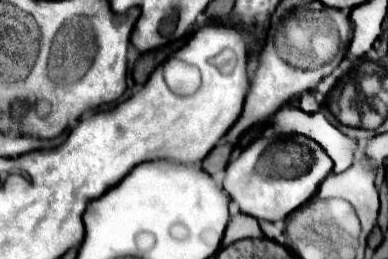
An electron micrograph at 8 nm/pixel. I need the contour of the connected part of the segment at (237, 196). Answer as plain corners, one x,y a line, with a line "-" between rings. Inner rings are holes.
253,142
245,150
241,150
237,154
237,158
231,158
231,162
227,164
223,188
243,214
249,214
257,220
271,220
271,222
283,220
287,214
291,214
301,204
305,204
305,200
309,200
309,196
313,196
313,192
317,192
317,184
321,184
321,180
333,168
333,162
321,150
315,156
315,160
311,162
311,168
307,170
307,174
301,174
297,178
267,178
267,176
261,176
255,172
257,158
259,158
259,142

